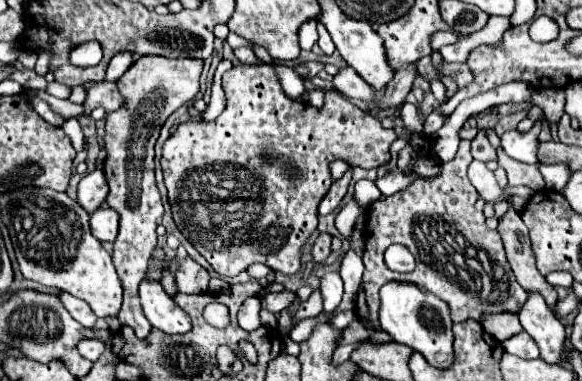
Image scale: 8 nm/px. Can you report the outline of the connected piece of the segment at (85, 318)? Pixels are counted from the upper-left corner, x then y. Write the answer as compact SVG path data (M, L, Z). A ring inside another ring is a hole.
M58 293L58 297L62 299L62 305L68 309L68 313L78 321L78 323L82 323L84 327L88 327L88 329L92 329L94 327L94 323L96 323L96 315L92 315L92 309L88 307L88 303L84 303L84 301L80 301L78 297L74 297L74 295L70 295L70 293Z

